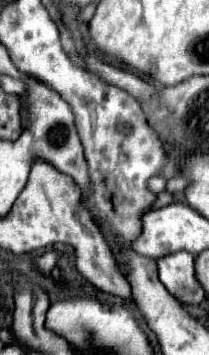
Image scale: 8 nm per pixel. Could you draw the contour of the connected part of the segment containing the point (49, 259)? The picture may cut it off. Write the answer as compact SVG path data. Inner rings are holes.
M49 249L45 255L41 255L41 257L37 259L37 267L39 267L45 275L49 275L49 273L51 273L51 269L57 265L59 257L61 257L61 253L59 253L59 251Z

